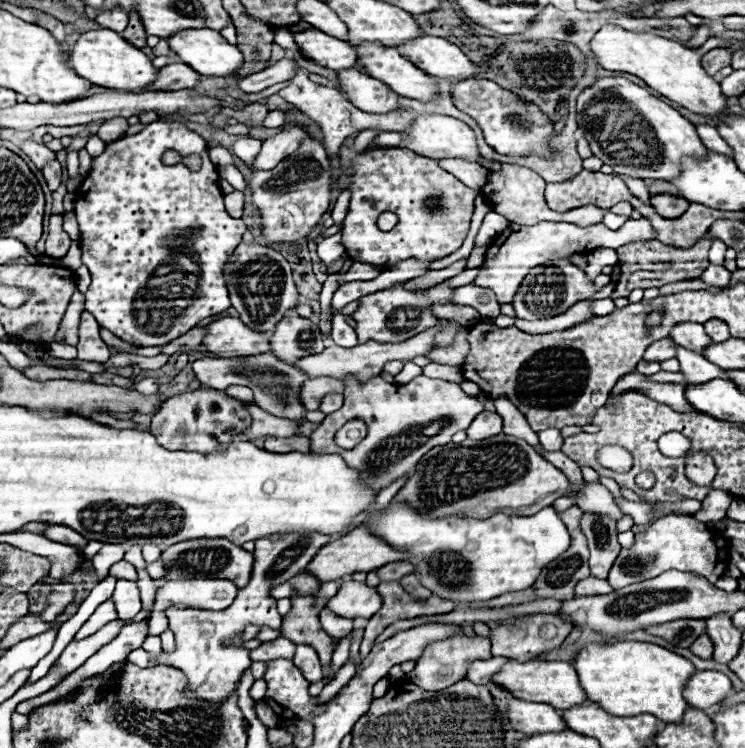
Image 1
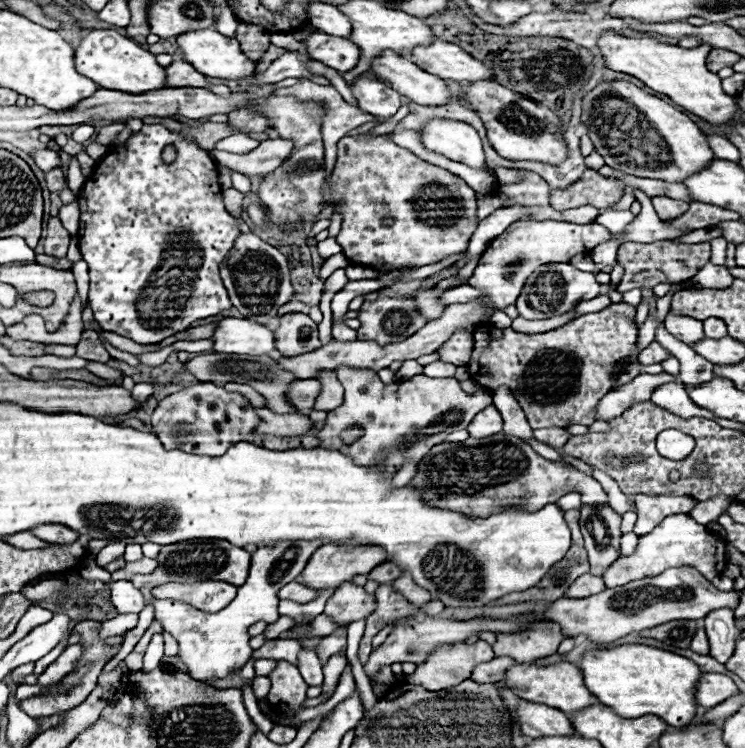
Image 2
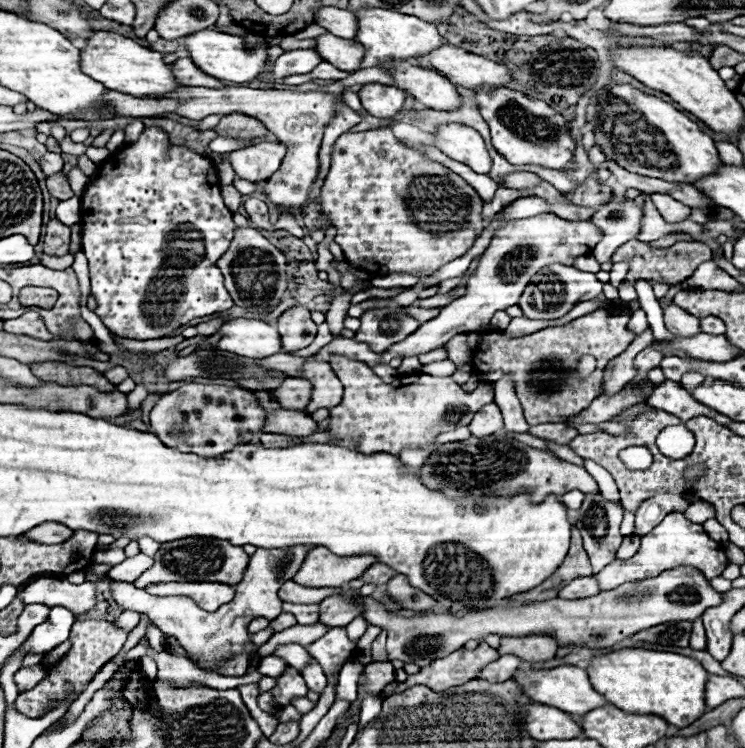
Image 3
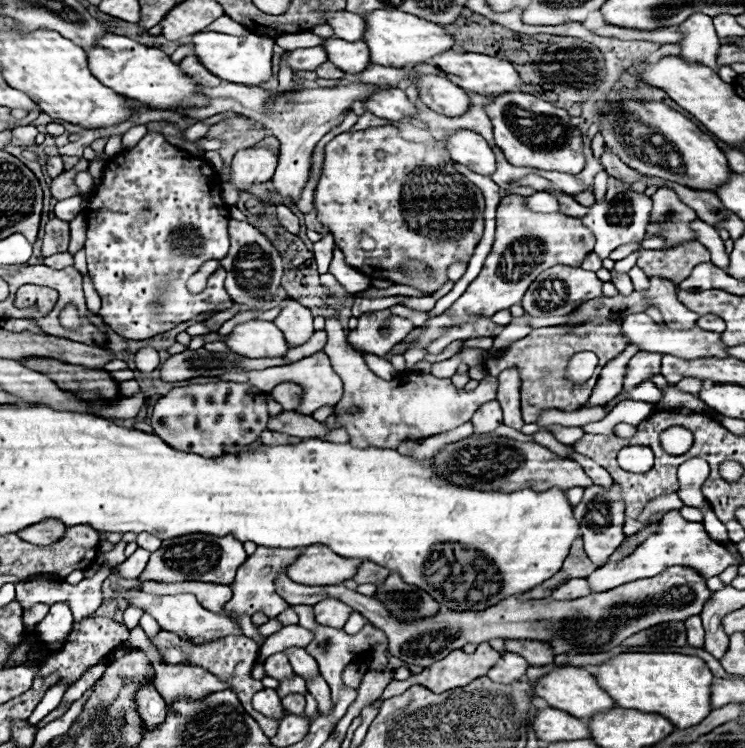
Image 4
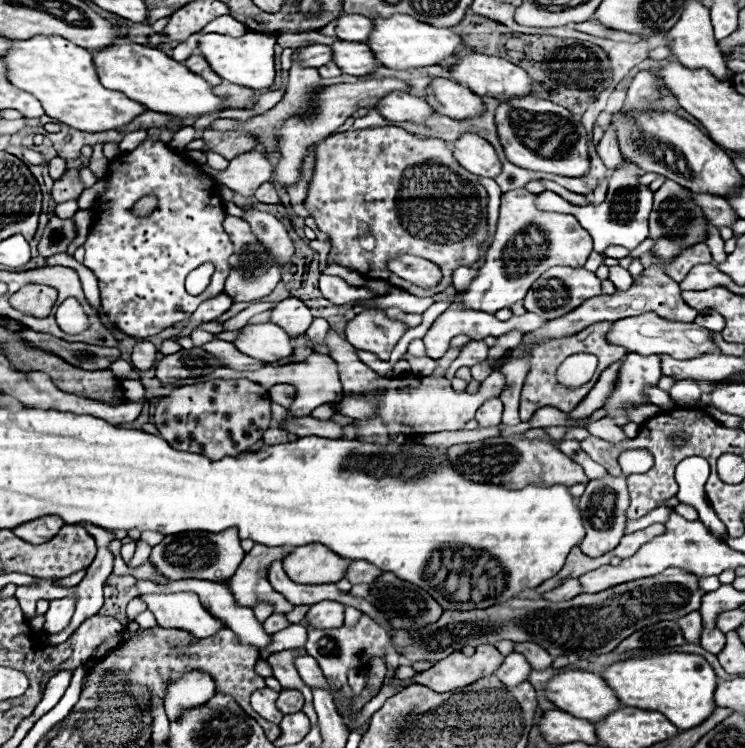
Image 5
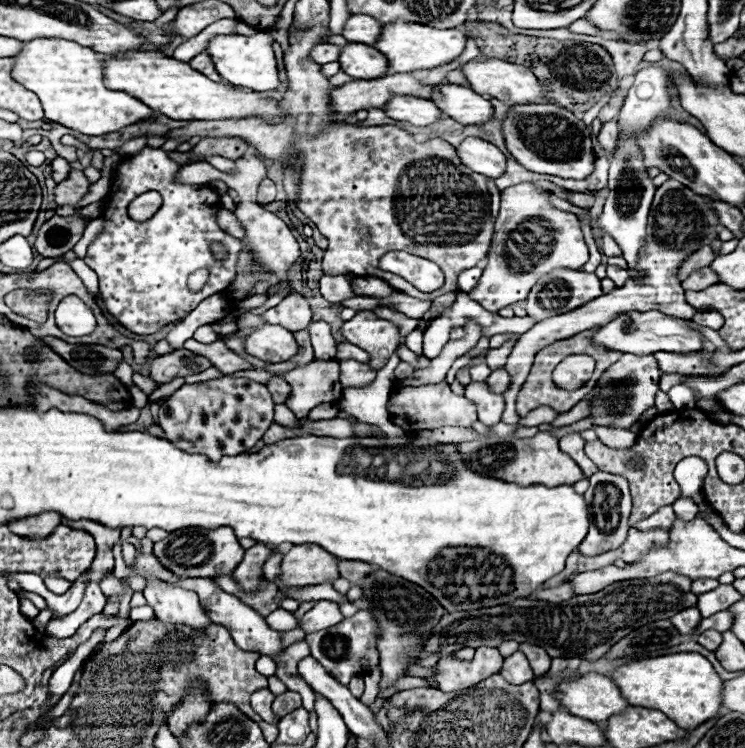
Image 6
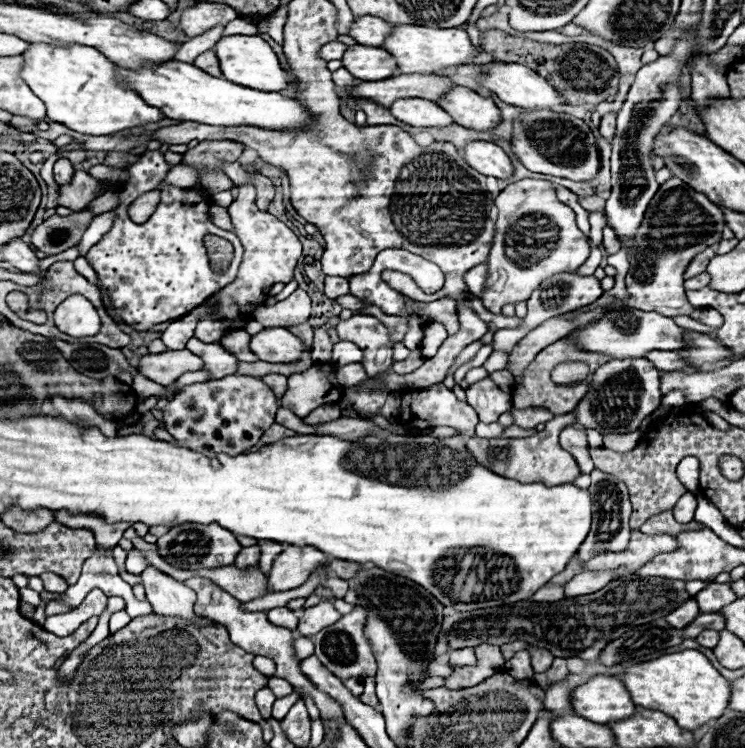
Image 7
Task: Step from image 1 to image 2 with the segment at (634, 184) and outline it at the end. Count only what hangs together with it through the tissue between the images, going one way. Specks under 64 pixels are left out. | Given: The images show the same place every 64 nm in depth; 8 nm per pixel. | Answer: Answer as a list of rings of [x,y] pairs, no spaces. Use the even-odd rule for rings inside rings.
[[[632,188],[634,196],[640,200],[642,204],[642,212],[634,218],[632,224],[628,224],[628,228],[620,234],[620,244],[624,242],[656,242],[656,240],[674,240],[676,236],[682,234],[682,230],[676,228],[668,228],[662,224],[662,220],[658,218],[658,214],[652,208],[650,196],[646,196],[642,190]],[[542,220],[542,222],[514,222],[508,230],[492,240],[488,250],[482,254],[472,278],[468,280],[470,286],[488,294],[488,300],[494,308],[504,310],[506,306],[514,304],[526,278],[544,264],[552,262],[570,262],[576,254],[588,254],[598,244],[612,240],[612,234],[600,224],[572,224],[572,222],[556,222],[556,220]]]

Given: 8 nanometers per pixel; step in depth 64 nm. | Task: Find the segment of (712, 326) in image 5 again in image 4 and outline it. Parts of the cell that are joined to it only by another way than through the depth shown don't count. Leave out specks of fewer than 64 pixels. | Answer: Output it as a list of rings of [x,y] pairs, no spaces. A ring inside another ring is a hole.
[[[708,314],[708,316],[702,316],[698,322],[696,322],[702,330],[712,330],[716,334],[722,334],[724,332],[724,320],[714,316],[714,314]]]

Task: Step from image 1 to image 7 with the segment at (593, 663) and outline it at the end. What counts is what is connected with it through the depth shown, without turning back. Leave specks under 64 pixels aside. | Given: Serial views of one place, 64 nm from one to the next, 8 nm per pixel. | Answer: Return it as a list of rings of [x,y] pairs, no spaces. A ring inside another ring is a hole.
[[[682,650],[664,654],[650,662],[640,662],[618,674],[632,702],[642,708],[660,710],[672,716],[684,730],[696,730],[710,720],[716,720],[728,708],[728,680],[724,680],[710,660],[698,650]]]

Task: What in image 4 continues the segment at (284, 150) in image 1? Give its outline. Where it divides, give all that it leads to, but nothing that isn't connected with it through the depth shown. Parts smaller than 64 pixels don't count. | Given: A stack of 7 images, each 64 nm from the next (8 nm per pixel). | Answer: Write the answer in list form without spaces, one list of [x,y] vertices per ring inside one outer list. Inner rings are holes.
[[[252,146],[238,150],[232,160],[232,176],[230,184],[236,188],[244,188],[250,184],[268,182],[278,166],[278,152],[268,146]]]

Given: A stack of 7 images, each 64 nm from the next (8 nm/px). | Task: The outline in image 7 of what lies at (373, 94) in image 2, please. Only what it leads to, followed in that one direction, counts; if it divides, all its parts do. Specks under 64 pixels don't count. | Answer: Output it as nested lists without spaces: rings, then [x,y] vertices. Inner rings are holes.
[[[400,98],[390,106],[390,112],[396,120],[418,128],[440,128],[454,122],[436,102],[424,102],[424,98]]]

